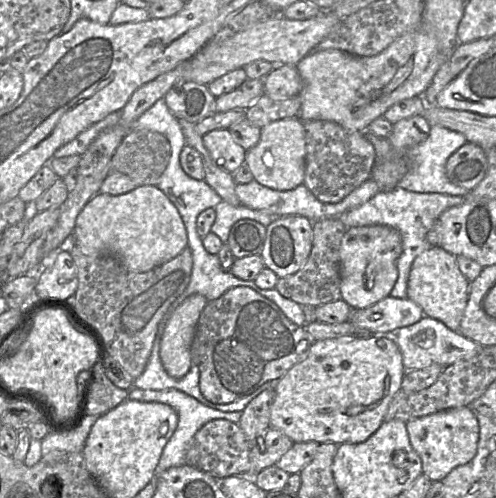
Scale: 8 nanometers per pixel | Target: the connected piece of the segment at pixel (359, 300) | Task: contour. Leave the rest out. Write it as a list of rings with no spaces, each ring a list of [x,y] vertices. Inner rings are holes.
[[[385,225],[348,228],[340,246],[341,298],[352,309],[363,309],[389,296],[398,278],[401,253],[401,235],[395,228]]]

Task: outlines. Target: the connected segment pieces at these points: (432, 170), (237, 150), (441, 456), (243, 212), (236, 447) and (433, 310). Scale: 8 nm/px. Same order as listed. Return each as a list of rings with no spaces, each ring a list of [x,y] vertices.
[[[433,125],[426,140],[407,150],[408,171],[398,183],[398,187],[419,193],[442,193],[469,197],[471,191],[453,184],[446,175],[448,158],[466,142],[467,139],[462,133],[440,125]]]
[[[228,129],[210,131],[202,141],[214,163],[231,174],[245,162],[246,150],[233,140]]]
[[[468,406],[439,411],[406,422],[410,443],[422,460],[422,473],[431,481],[443,480],[455,467],[468,463],[476,454],[479,424]]]
[[[223,200],[214,209],[216,218],[211,227],[211,232],[217,235],[223,244],[227,244],[232,226],[240,220],[254,220],[267,227],[280,217],[276,214],[252,210],[242,204],[232,206]]]
[[[225,419],[206,423],[194,435],[186,454],[186,464],[203,471],[216,479],[229,476],[250,476],[249,442],[238,424]]]
[[[432,246],[418,255],[412,263],[407,296],[417,303],[424,315],[437,319],[449,329],[459,332],[469,298],[470,282],[462,274],[456,256],[440,246]]]

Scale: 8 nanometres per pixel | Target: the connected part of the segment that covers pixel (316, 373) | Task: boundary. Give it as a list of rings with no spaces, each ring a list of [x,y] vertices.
[[[391,335],[317,340],[307,357],[292,366],[275,384],[270,411],[270,427],[287,435],[294,443],[361,443],[385,421],[389,404],[401,388],[406,372],[398,344]]]

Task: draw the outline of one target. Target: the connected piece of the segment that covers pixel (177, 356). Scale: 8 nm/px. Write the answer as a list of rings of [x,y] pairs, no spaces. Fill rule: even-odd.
[[[193,294],[186,298],[171,313],[167,312],[167,318],[160,341],[160,360],[166,373],[175,379],[184,377],[192,366],[191,345],[194,339],[199,316],[207,304],[207,299],[201,294]]]

